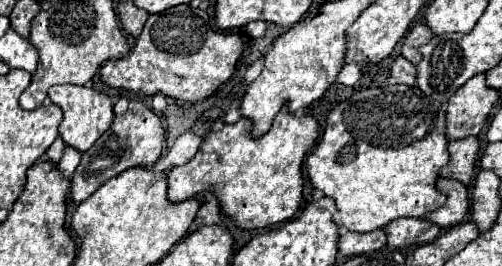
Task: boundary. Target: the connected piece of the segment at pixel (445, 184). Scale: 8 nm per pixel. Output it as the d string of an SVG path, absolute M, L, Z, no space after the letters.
M438 179L438 189L448 195L448 201L432 211L426 219L434 221L442 229L454 227L466 219L470 213L470 191L466 185L460 181L450 181L450 179Z

